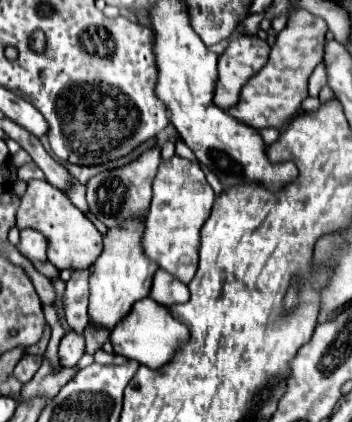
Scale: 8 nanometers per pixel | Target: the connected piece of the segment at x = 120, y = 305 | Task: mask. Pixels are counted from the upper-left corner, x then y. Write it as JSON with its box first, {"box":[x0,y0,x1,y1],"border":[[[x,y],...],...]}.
{"box":[90,220,158,330],"border":[[[128,220],[122,228],[110,228],[108,236],[104,238],[104,250],[98,260],[90,266],[92,280],[90,280],[90,328],[94,330],[112,330],[120,320],[124,320],[132,306],[146,298],[152,288],[154,272],[158,270],[152,260],[148,260],[140,248],[140,232],[144,230],[144,222]]]}

